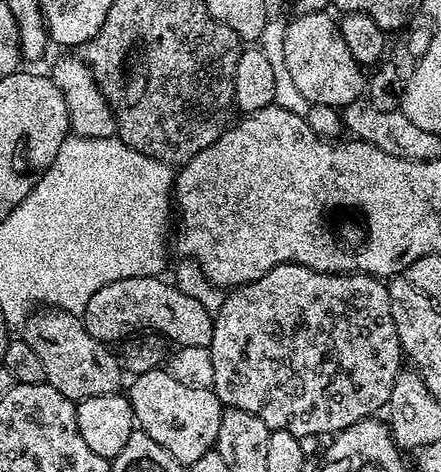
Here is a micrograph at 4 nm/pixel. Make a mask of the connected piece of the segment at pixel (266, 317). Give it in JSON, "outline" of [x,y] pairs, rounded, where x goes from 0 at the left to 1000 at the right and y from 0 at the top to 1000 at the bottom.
{"outline":[[[639,559],[619,564],[592,589],[562,602],[544,602],[540,610],[522,612],[515,627],[497,644],[497,661],[485,663],[483,716],[478,718],[478,756],[483,758],[483,809],[478,822],[492,843],[515,864],[556,869],[617,911],[646,911],[667,924],[714,922],[726,928],[782,911],[810,894],[866,875],[882,852],[882,835],[891,835],[896,805],[905,799],[909,773],[918,756],[914,737],[900,716],[900,691],[887,663],[887,614],[866,591],[830,585],[825,576],[721,576],[701,564],[680,559]]]}

